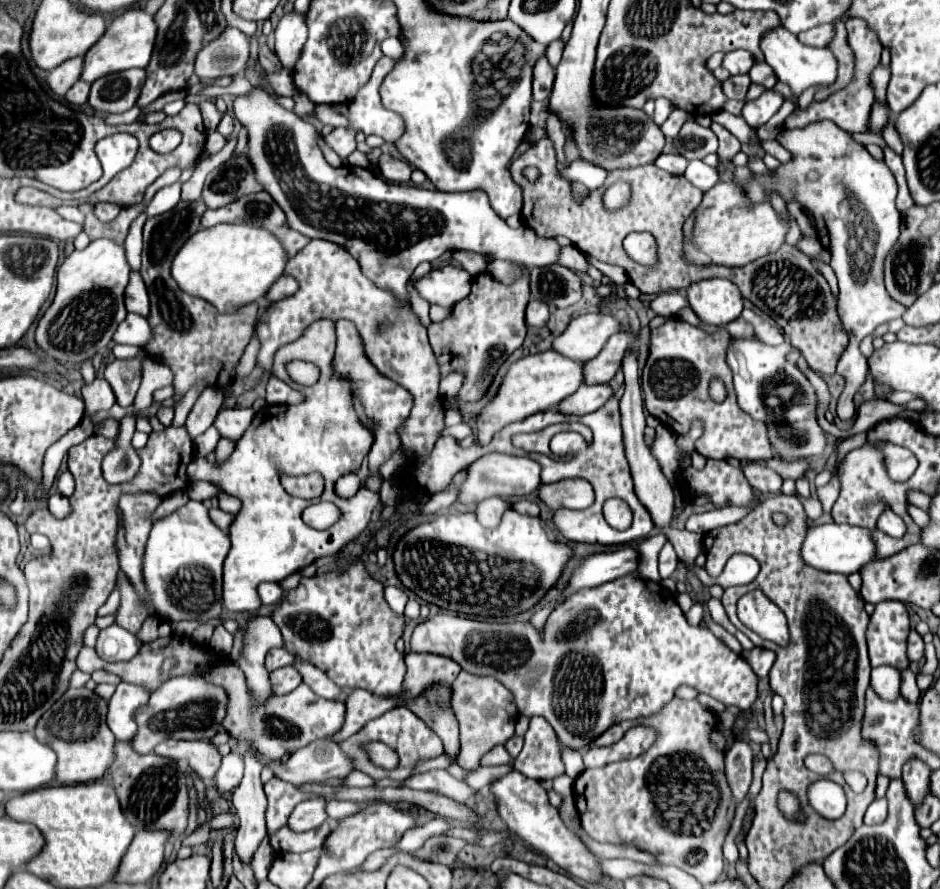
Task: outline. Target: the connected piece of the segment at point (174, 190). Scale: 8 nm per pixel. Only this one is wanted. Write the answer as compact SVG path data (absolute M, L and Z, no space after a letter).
M185 172L179 182L161 188L161 190L153 196L153 200L147 204L147 214L149 214L149 216L157 216L157 214L163 214L163 212L171 210L171 208L179 202L181 184L183 184L187 178L191 178L191 174L193 174L193 172Z

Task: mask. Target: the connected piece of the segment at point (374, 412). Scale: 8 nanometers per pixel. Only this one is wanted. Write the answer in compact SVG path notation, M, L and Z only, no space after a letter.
M339 320L339 324L337 324L337 350L335 350L335 358L333 358L333 364L331 366L333 366L333 372L337 376L341 376L343 380L347 380L351 384L353 396L357 396L361 400L361 404L365 408L367 420L371 420L373 426L375 426L373 428L375 442L373 442L371 452L369 452L371 478L369 478L369 482L365 486L371 488L373 492L379 492L383 480L377 474L377 470L399 448L399 444L401 444L401 436L397 434L397 428L409 418L409 412L413 408L413 396L403 386L395 384L393 380L385 378L383 374L375 372L375 366L365 358L363 342L361 342L357 330L347 320Z

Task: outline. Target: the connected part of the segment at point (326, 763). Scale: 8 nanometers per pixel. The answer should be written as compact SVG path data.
M315 740L305 748L297 750L285 764L273 762L273 774L293 786L305 782L343 782L347 774L355 770L353 758L343 754L333 740Z

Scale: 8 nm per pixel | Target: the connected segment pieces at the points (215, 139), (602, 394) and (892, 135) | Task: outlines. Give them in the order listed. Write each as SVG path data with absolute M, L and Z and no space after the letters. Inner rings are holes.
M211 132L211 134L207 136L207 146L205 146L205 148L207 148L211 154L219 152L223 146L225 146L225 138L223 138L219 132Z
M583 384L575 394L571 394L563 404L557 406L563 414L589 414L599 410L613 396L613 388L609 384Z
M889 116L889 122L887 122L885 128L883 128L883 138L885 138L885 142L887 142L897 154L903 152L903 142L899 140L899 134L897 134L897 130L895 130L895 116Z

